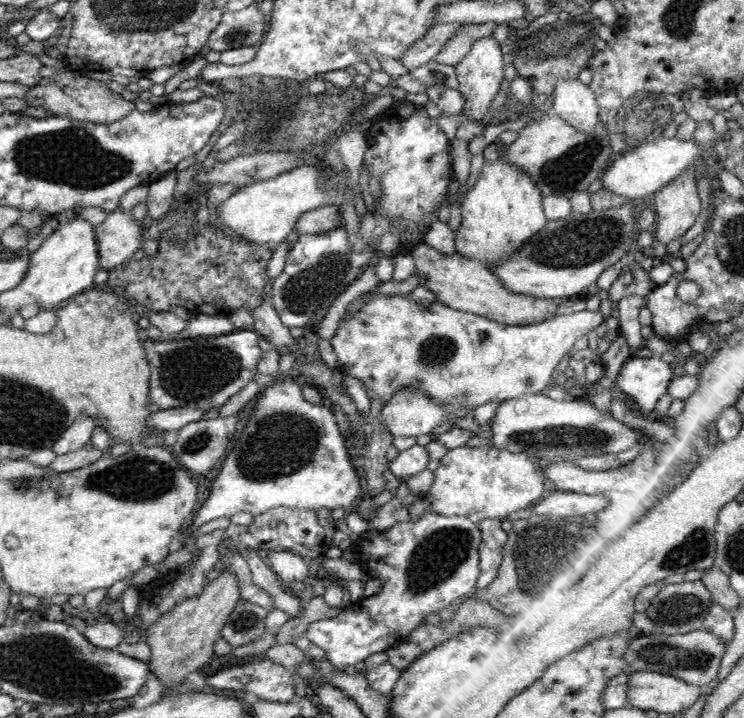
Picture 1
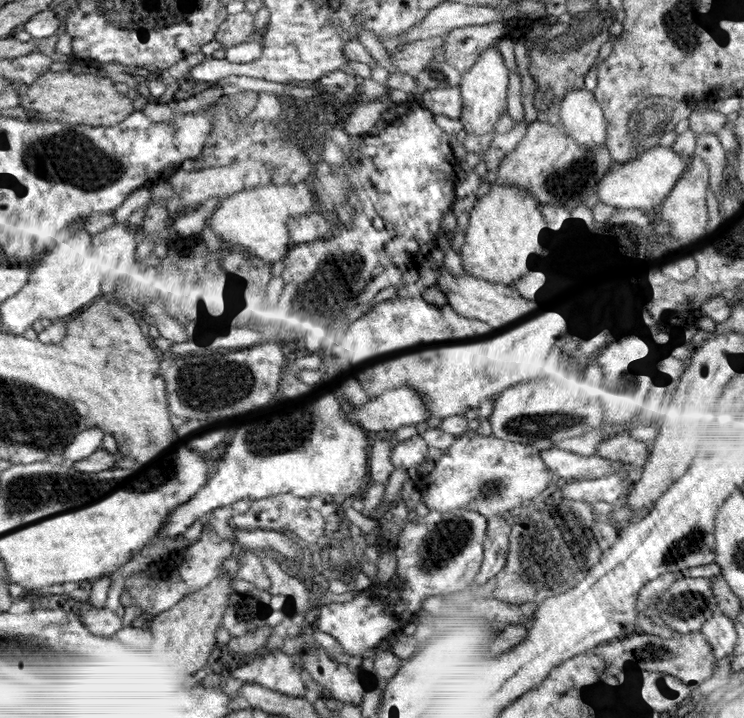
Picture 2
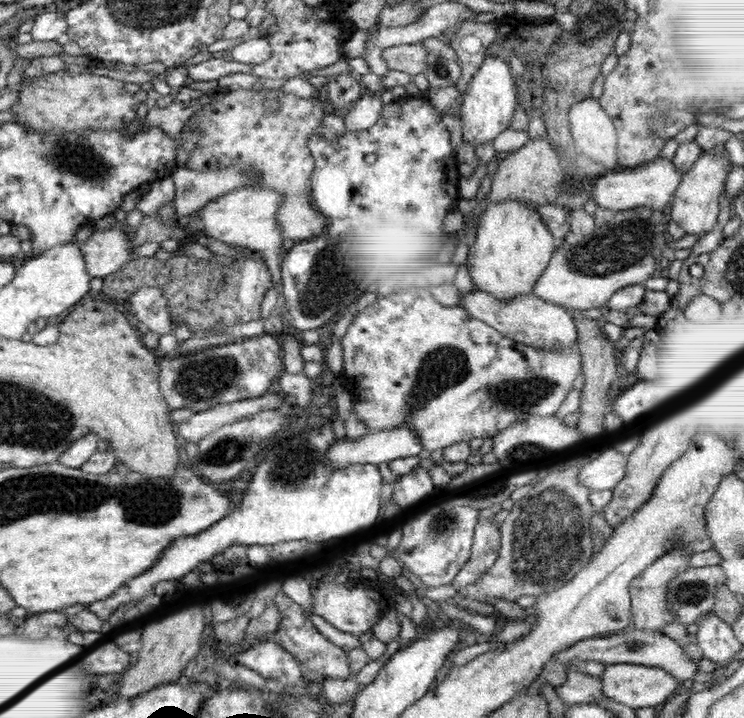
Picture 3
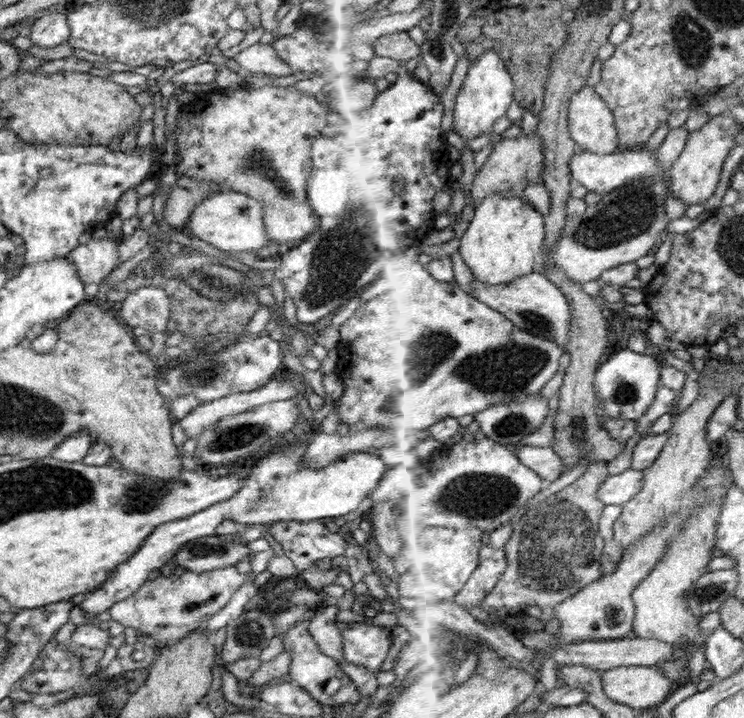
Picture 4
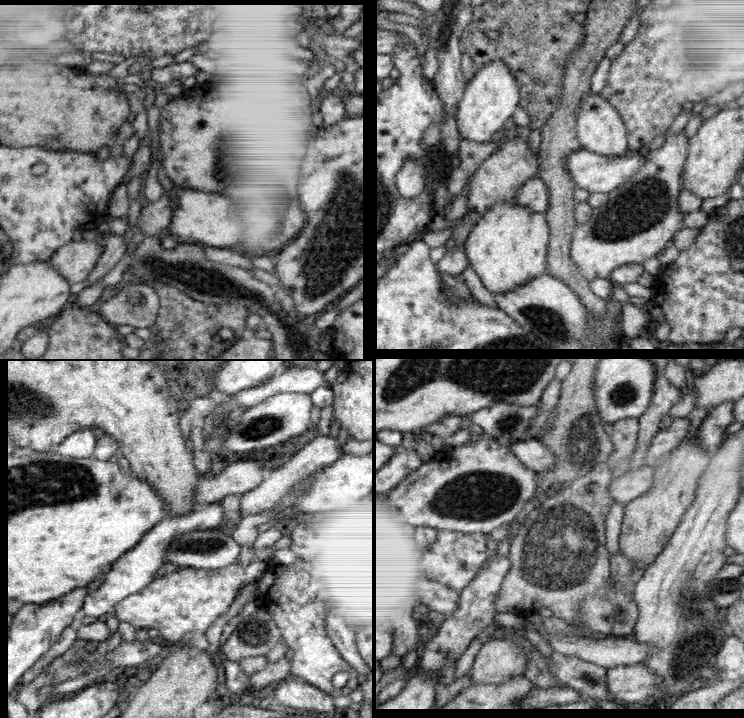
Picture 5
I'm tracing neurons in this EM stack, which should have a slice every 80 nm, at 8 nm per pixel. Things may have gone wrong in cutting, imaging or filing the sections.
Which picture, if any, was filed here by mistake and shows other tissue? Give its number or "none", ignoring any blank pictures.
none

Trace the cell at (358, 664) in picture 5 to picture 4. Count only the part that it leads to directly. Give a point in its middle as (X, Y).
(324, 628)

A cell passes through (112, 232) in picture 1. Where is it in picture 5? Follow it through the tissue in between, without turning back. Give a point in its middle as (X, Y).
(75, 261)

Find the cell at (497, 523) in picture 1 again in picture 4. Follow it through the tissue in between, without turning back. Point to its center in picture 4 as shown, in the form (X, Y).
(493, 562)

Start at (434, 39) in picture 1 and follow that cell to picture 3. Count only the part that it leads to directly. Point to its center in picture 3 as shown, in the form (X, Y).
(410, 59)

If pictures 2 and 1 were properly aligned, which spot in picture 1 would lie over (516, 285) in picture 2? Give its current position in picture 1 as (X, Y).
(510, 275)

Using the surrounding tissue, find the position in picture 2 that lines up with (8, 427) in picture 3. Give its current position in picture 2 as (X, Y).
(11, 424)

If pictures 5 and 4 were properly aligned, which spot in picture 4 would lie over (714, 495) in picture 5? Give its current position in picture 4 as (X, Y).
(709, 497)

